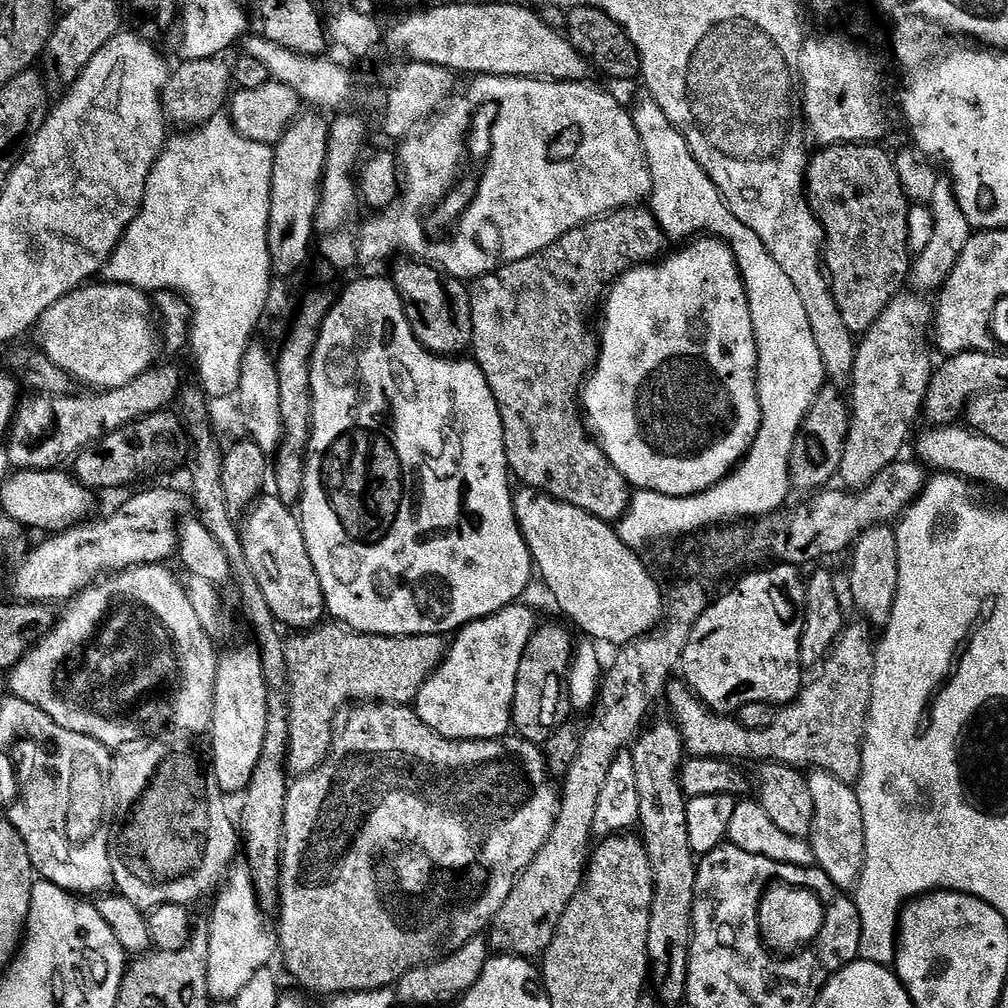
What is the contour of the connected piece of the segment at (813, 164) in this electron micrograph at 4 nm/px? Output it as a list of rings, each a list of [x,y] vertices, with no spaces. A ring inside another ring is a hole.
[[[872,142],[825,147],[817,156],[815,153],[811,157],[806,177],[806,199],[824,228],[822,255],[842,322],[846,322],[853,334],[869,332],[874,322],[878,322],[882,310],[890,306],[895,296],[901,295],[903,288],[900,287],[910,280],[907,234],[910,201],[899,181],[895,159]]]

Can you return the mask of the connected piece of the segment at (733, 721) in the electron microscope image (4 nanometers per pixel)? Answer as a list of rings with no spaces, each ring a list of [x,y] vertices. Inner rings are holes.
[[[859,622],[860,624],[849,623],[845,627],[844,631],[840,633],[840,637],[836,640],[836,645],[832,647],[832,652],[828,656],[828,659],[820,665],[818,671],[815,673],[816,676],[807,681],[801,687],[798,699],[787,705],[777,715],[774,726],[770,726],[770,730],[746,730],[746,726],[740,724],[739,719],[733,718],[728,714],[721,714],[719,712],[714,712],[712,709],[708,708],[704,703],[699,700],[696,693],[688,687],[687,683],[677,682],[669,683],[666,689],[666,700],[668,696],[668,708],[672,713],[670,713],[671,719],[674,721],[677,730],[680,732],[681,739],[684,740],[684,747],[686,749],[687,755],[689,757],[695,758],[697,756],[714,756],[717,758],[727,758],[732,762],[741,762],[740,760],[756,760],[755,762],[771,762],[773,764],[790,764],[793,768],[799,770],[819,770],[822,772],[832,772],[834,778],[838,778],[842,782],[847,784],[855,785],[860,779],[862,774],[862,758],[864,757],[864,729],[868,726],[868,711],[872,705],[872,691],[874,690],[874,670],[876,669],[876,650],[877,645],[874,643],[874,636],[872,640],[873,629],[869,627],[867,623]]]

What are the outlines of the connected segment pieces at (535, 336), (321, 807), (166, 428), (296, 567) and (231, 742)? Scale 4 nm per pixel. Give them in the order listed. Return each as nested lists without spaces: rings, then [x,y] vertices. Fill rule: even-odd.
[[[644,206],[635,208],[622,208],[610,216],[601,217],[599,220],[593,220],[590,224],[584,224],[581,228],[570,230],[558,242],[554,242],[546,250],[534,254],[530,258],[522,258],[518,262],[504,264],[496,272],[490,272],[487,276],[480,277],[475,281],[472,298],[472,343],[471,351],[474,353],[476,365],[486,374],[486,382],[498,402],[498,410],[502,418],[502,430],[504,431],[504,449],[508,459],[508,471],[513,477],[521,480],[521,485],[536,489],[555,500],[561,500],[562,503],[568,503],[570,506],[580,507],[588,511],[590,515],[607,522],[618,522],[623,518],[628,510],[630,499],[630,485],[625,480],[624,475],[614,467],[608,460],[608,455],[599,443],[590,435],[585,421],[582,419],[582,389],[586,383],[586,377],[596,367],[596,359],[600,356],[600,342],[595,331],[588,329],[588,315],[592,311],[597,311],[606,289],[615,284],[620,277],[631,272],[637,266],[647,266],[653,262],[659,261],[665,255],[664,244],[666,237],[664,231],[660,228],[660,223],[656,221],[656,215]]]
[[[364,702],[351,709],[352,717],[344,724],[344,729],[335,733],[332,750],[322,763],[310,774],[293,779],[288,785],[288,797],[286,798],[286,812],[284,814],[284,837],[282,838],[282,854],[280,855],[280,932],[278,928],[278,952],[284,955],[284,964],[288,967],[288,972],[301,984],[303,991],[308,994],[315,994],[317,997],[331,998],[346,992],[373,992],[379,988],[392,988],[396,981],[406,975],[410,970],[420,968],[423,964],[432,964],[436,960],[443,960],[451,952],[456,952],[466,942],[477,939],[480,932],[491,925],[492,920],[502,910],[502,902],[510,898],[510,890],[518,882],[521,874],[528,869],[530,862],[542,850],[546,838],[550,838],[550,830],[556,821],[556,815],[560,809],[560,792],[552,783],[553,777],[550,775],[544,762],[544,753],[537,745],[530,743],[529,740],[519,738],[501,738],[496,740],[447,740],[440,736],[430,726],[424,725],[416,713],[415,707],[407,704],[377,704],[375,702]]]
[[[156,413],[141,421],[139,426],[133,427],[129,434],[115,432],[97,445],[85,449],[75,459],[75,468],[72,469],[75,479],[87,489],[98,492],[104,488],[118,488],[135,480],[138,471],[146,471],[152,464],[176,464],[184,456],[184,448],[176,441],[176,432],[180,430],[179,423],[168,416],[169,413]],[[138,438],[144,438],[135,442]]]
[[[264,494],[249,508],[239,530],[250,574],[254,574],[258,590],[262,590],[262,598],[266,598],[266,606],[270,606],[281,625],[285,629],[296,628],[292,630],[317,627],[326,616],[322,582],[318,582],[314,562],[310,562],[299,515],[278,495]]]
[[[248,642],[245,648],[232,652],[229,656],[221,655],[216,665],[216,685],[214,686],[214,706],[212,707],[212,764],[216,767],[214,780],[221,793],[243,793],[247,789],[252,771],[258,766],[262,754],[262,742],[266,738],[266,714],[268,713],[268,684],[264,680],[260,649],[255,643]]]

